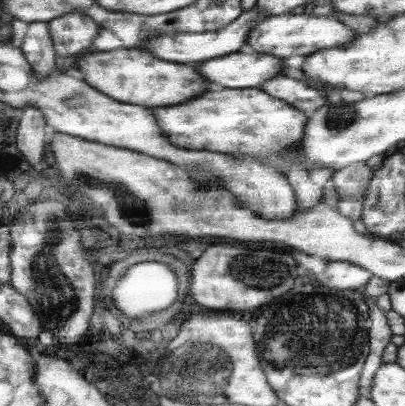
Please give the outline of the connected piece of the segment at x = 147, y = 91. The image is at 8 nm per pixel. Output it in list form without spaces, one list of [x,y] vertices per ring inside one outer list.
[[[122,47],[112,52],[94,51],[78,60],[80,70],[90,85],[103,90],[121,102],[150,106],[172,106],[213,90],[212,82],[201,76],[198,63],[172,62],[160,59],[141,48]]]

